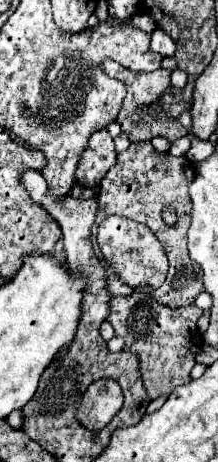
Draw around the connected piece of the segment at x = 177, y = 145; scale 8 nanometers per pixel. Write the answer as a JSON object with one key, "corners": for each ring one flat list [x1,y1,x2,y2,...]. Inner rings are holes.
{"corners":[[183,136,183,138,179,138,179,140,175,140,171,144,169,154,173,154,173,156,185,156,189,148,191,148,191,140,189,140,189,136]]}

